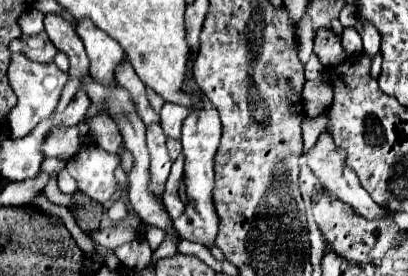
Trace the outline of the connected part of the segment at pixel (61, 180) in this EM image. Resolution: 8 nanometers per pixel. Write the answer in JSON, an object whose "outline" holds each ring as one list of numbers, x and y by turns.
{"outline":[[64,168,60,174,58,174,58,186,64,194,74,194,78,192,78,186,76,186,76,180,68,174,68,170]]}

